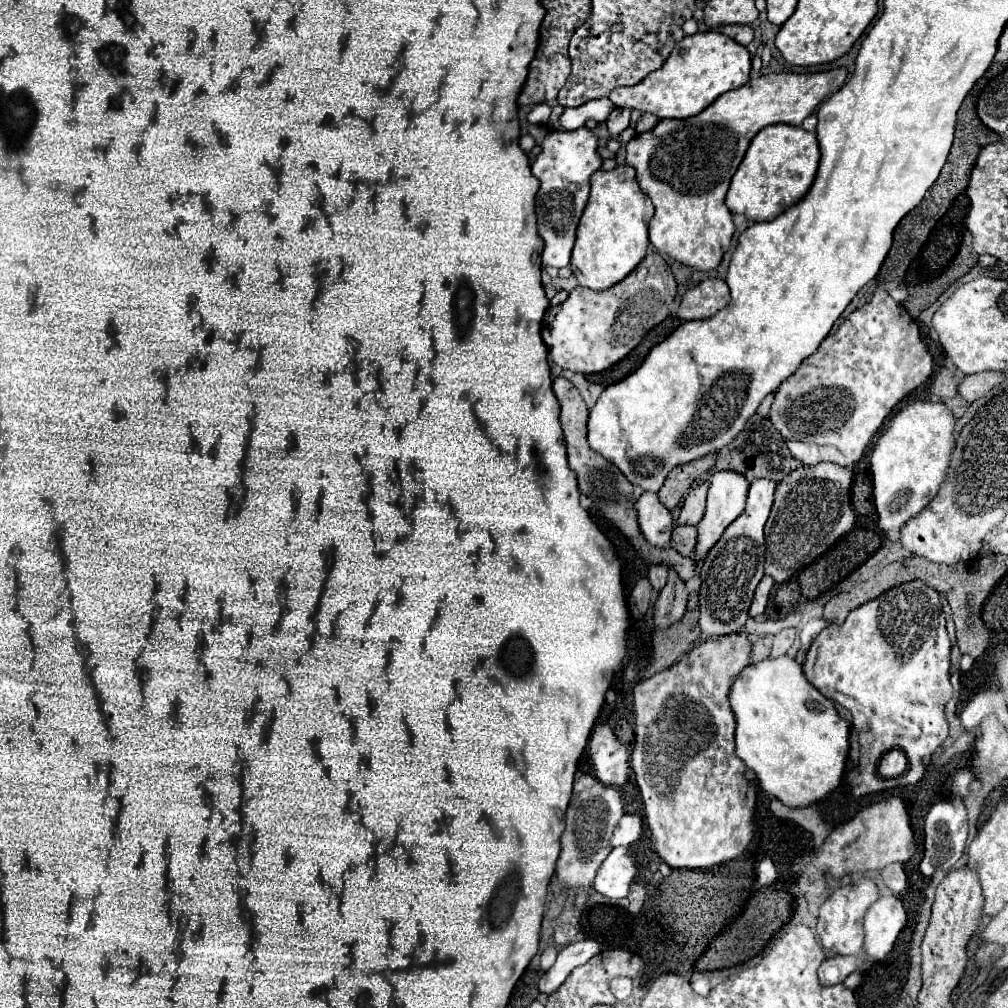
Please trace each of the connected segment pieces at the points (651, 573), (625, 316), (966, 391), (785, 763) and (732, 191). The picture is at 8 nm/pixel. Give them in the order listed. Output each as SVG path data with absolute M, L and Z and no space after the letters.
M656 564L656 566L652 566L652 568L648 568L648 582L650 582L650 586L652 586L652 590L656 590L656 592L660 592L662 588L664 588L664 584L666 584L666 576L668 576L668 568L666 566L662 566L662 564Z
M652 252L616 286L602 292L578 286L566 302L550 306L542 320L542 338L560 368L582 374L602 372L622 360L650 328L668 316L668 304L674 296L676 280L670 266Z
M980 372L980 374L966 376L958 384L958 394L966 402L974 402L974 400L982 398L986 392L990 392L994 386L998 386L1004 378L1006 378L1004 372Z
M770 658L744 668L732 686L730 704L738 722L736 756L756 774L760 788L766 794L776 796L788 808L808 808L842 784L848 758L850 726L838 716L834 702L806 680L802 666L794 658Z
M774 124L758 132L732 176L726 206L730 212L744 214L750 222L764 222L778 216L784 208L796 204L804 192L814 182L818 170L818 140L814 132L806 132L800 126L792 128L788 124Z

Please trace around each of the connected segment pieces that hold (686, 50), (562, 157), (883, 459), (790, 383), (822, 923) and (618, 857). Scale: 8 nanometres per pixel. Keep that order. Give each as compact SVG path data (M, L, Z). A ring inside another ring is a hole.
M718 30L696 32L684 36L662 64L660 70L648 74L636 86L616 88L610 100L620 108L650 112L662 118L690 118L710 106L720 94L740 88L750 80L750 54L748 50Z
M552 130L544 138L542 152L532 164L532 174L540 180L540 190L536 194L536 216L538 230L544 240L542 264L564 268L570 264L570 252L576 238L576 226L586 206L590 194L590 176L600 170L602 158L598 156L598 138L592 130Z
M914 402L902 408L892 418L890 428L878 438L870 456L870 468L880 530L900 530L938 494L954 450L954 424L956 420L946 404Z
M878 290L872 302L848 314L838 330L826 336L818 352L804 360L796 374L780 384L770 408L770 422L784 436L790 454L802 464L814 466L820 462L832 462L840 466L854 466L862 458L884 418L906 394L930 378L932 366L934 360L922 344L920 330L912 316L884 290Z
M870 878L854 880L852 884L838 888L822 906L818 912L818 936L822 946L832 954L862 954L864 944L864 932L862 932L862 920L870 904L878 900L878 888Z
M614 848L600 864L594 878L594 892L606 898L624 898L636 876L636 862L628 848Z

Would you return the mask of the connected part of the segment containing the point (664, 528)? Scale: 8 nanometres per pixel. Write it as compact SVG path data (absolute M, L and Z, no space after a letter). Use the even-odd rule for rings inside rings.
M644 492L638 498L636 510L638 510L640 530L644 532L646 540L652 546L664 548L670 542L670 536L674 530L674 520L672 520L670 510L652 492Z

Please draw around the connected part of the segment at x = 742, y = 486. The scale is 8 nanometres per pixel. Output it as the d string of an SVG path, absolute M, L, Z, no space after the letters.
M716 472L710 480L710 488L708 488L708 502L706 502L706 514L700 520L700 524L696 524L698 530L698 542L696 542L696 550L692 560L696 562L696 566L700 566L706 558L706 554L710 552L710 548L720 540L720 536L724 534L724 530L744 512L744 504L746 504L746 494L748 494L748 482L744 476L736 474L736 472Z

